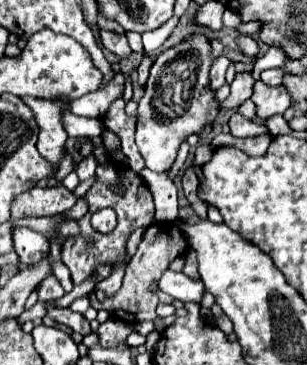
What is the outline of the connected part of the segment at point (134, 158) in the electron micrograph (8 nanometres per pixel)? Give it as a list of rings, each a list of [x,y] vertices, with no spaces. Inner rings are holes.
[[[123,97],[115,99],[111,103],[111,107],[107,109],[107,113],[103,115],[103,127],[113,131],[119,139],[121,139],[121,151],[123,155],[127,157],[127,165],[135,171],[135,173],[141,173],[141,169],[145,167],[143,165],[143,157],[141,153],[137,151],[137,145],[133,141],[133,129],[135,129],[135,117],[129,117],[125,115],[125,101]]]

